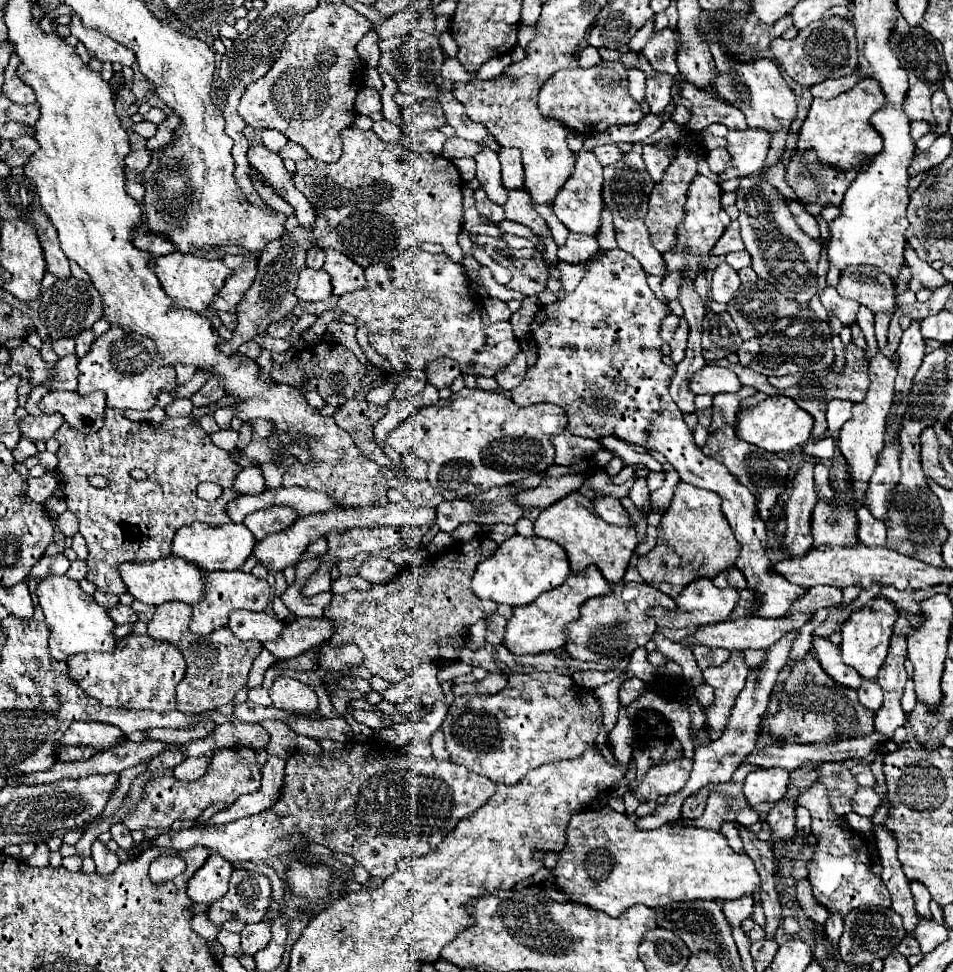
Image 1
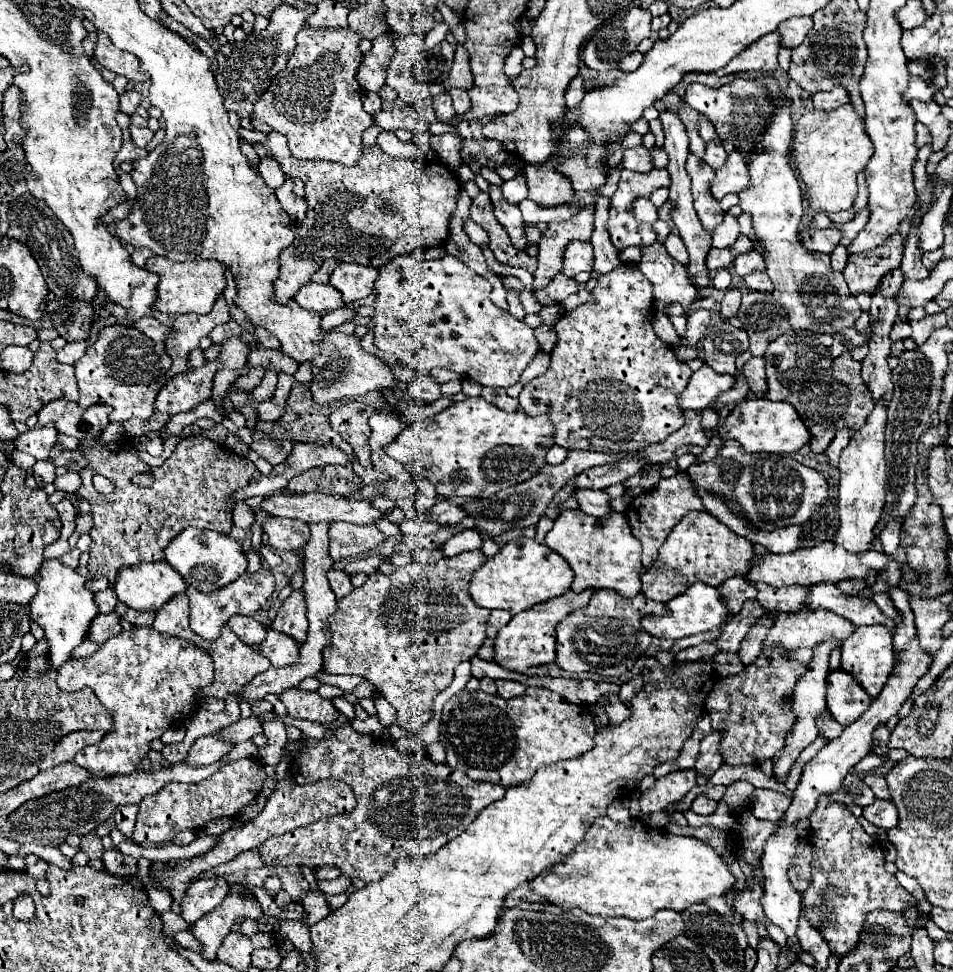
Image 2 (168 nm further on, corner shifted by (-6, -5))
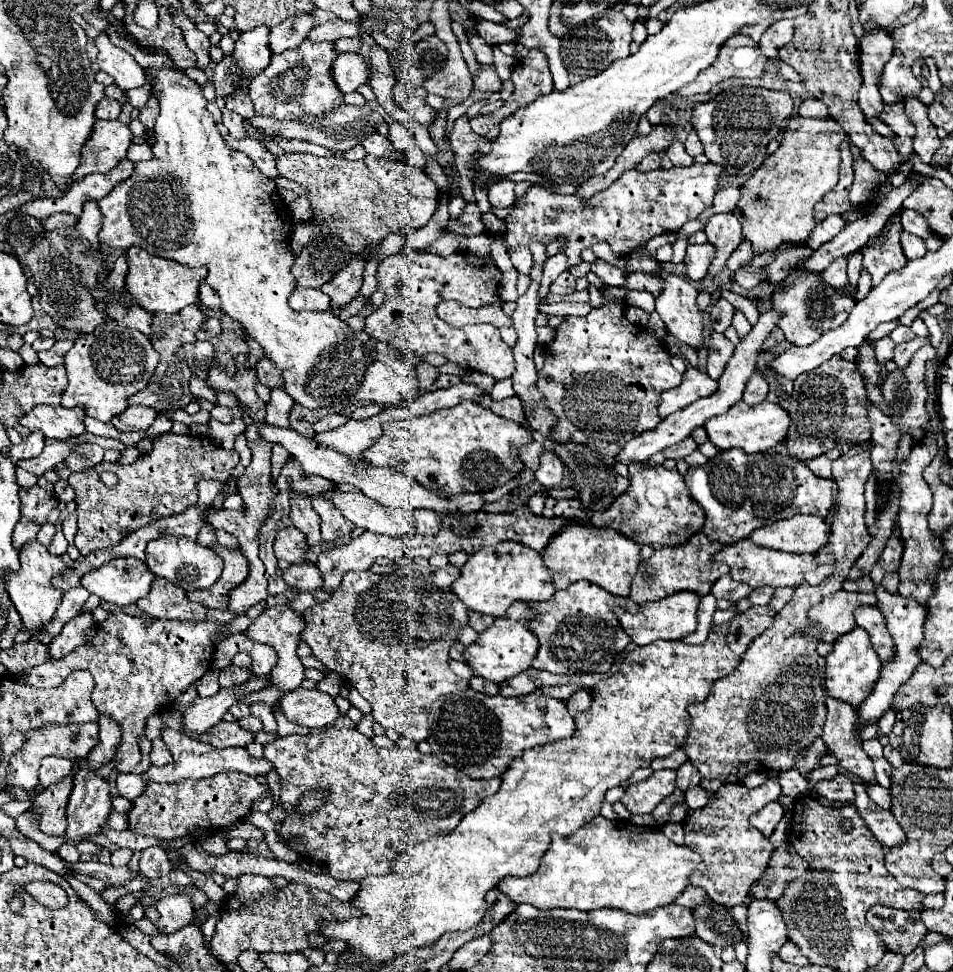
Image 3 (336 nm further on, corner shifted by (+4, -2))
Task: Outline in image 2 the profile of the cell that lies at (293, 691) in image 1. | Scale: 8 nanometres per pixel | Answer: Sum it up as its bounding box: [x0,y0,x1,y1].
[279,687,341,725]

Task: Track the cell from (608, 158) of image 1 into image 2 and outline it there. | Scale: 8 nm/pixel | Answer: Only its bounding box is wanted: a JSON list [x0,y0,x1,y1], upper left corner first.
[623,147,653,173]

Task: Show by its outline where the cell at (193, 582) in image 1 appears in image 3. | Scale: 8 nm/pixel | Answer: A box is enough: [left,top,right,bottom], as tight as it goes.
[81,558,155,606]

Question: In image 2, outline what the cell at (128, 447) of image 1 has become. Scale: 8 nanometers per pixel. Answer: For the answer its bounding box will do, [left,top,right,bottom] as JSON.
[77,435,257,583]

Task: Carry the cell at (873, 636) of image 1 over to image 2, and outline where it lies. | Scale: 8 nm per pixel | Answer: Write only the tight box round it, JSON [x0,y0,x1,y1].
[841,625,895,697]

